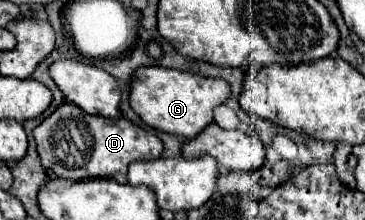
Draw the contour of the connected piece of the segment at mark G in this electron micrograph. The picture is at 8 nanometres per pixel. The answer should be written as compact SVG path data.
M140 67L132 75L130 89L130 107L138 117L156 131L178 135L184 139L194 139L214 121L214 107L228 101L232 95L230 85L224 79L200 77L178 69L166 67Z

